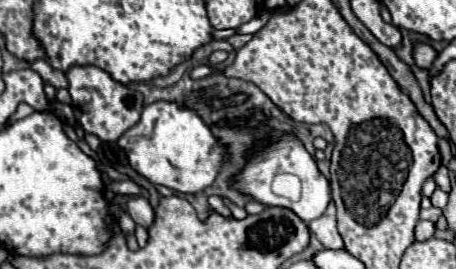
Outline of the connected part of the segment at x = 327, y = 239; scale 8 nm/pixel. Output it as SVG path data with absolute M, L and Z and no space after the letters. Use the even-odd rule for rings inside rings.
M329 203L327 211L319 219L309 223L309 229L325 249L345 249L335 223L335 203Z

